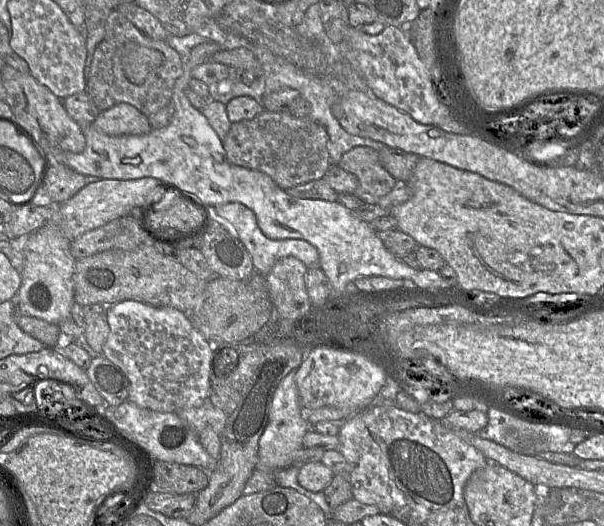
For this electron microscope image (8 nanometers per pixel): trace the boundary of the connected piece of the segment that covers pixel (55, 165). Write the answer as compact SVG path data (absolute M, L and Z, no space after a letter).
M46 156L51 163L45 180L45 189L53 202L63 203L86 185L86 175L80 174L64 163Z

